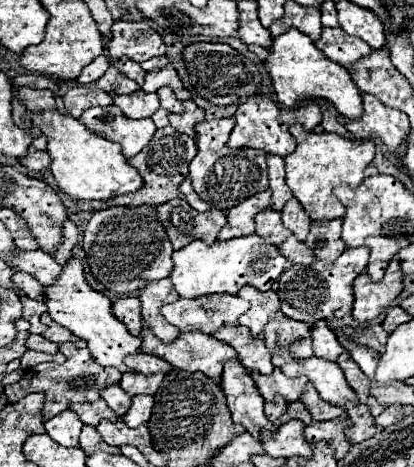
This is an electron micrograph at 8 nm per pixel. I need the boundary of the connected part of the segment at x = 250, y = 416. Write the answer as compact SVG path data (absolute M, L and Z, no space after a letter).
M236 361L224 363L222 391L228 401L232 419L242 425L252 437L262 441L262 431L274 433L276 427L264 415L264 399L258 395L254 381L246 375L246 369Z

